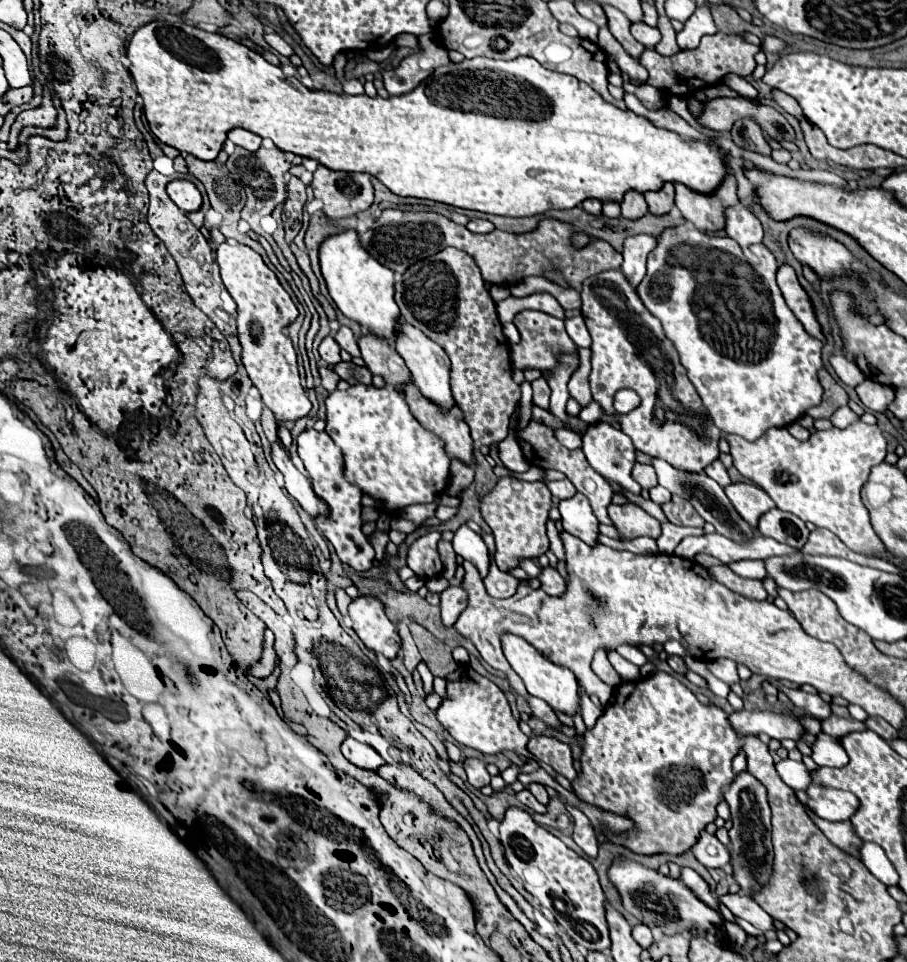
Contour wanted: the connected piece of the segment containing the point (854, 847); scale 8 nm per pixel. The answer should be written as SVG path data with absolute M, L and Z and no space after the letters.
M811 814L811 818L815 820L815 824L821 828L821 832L835 844L839 846L843 852L855 856L855 858L861 858L861 846L863 846L863 840L855 834L853 830L853 824L849 820L845 822L827 822L815 814Z

